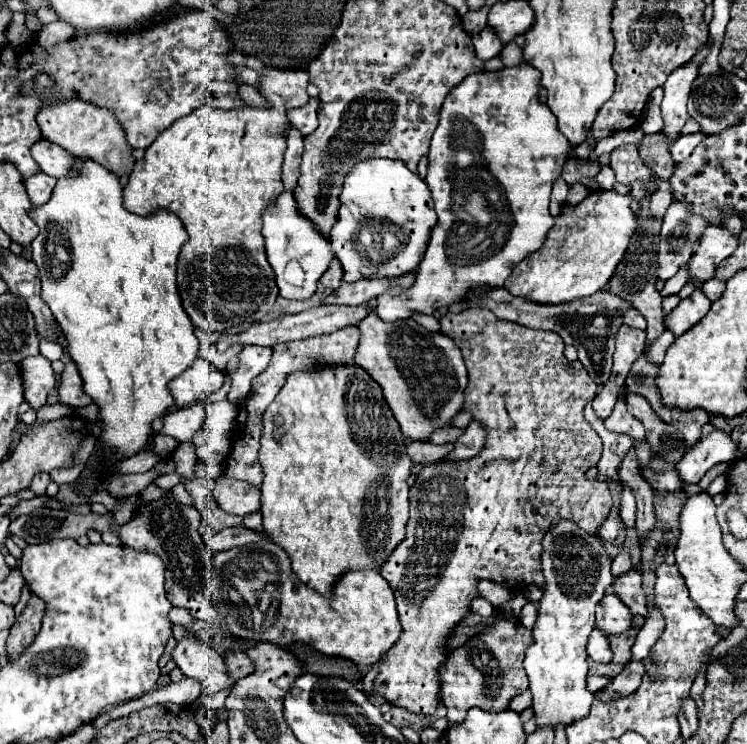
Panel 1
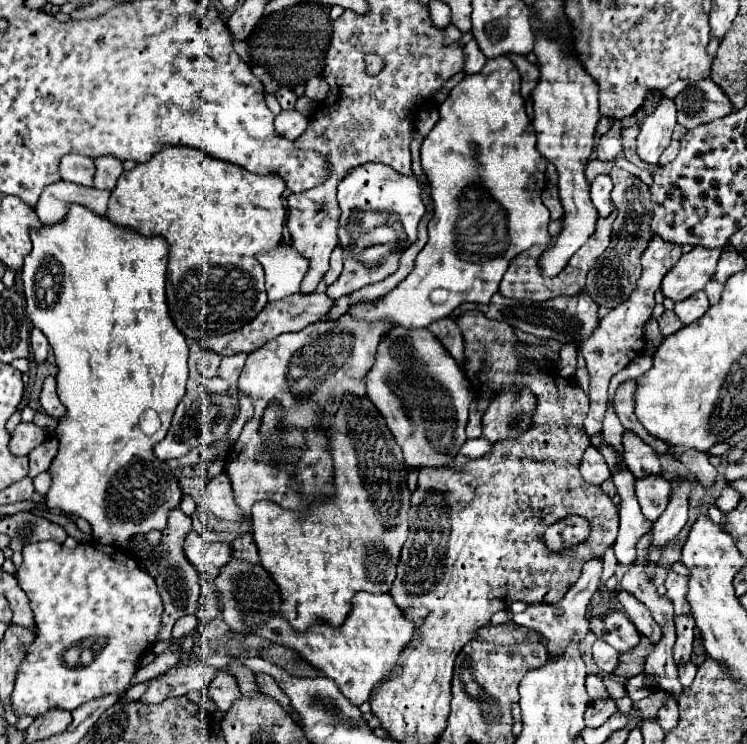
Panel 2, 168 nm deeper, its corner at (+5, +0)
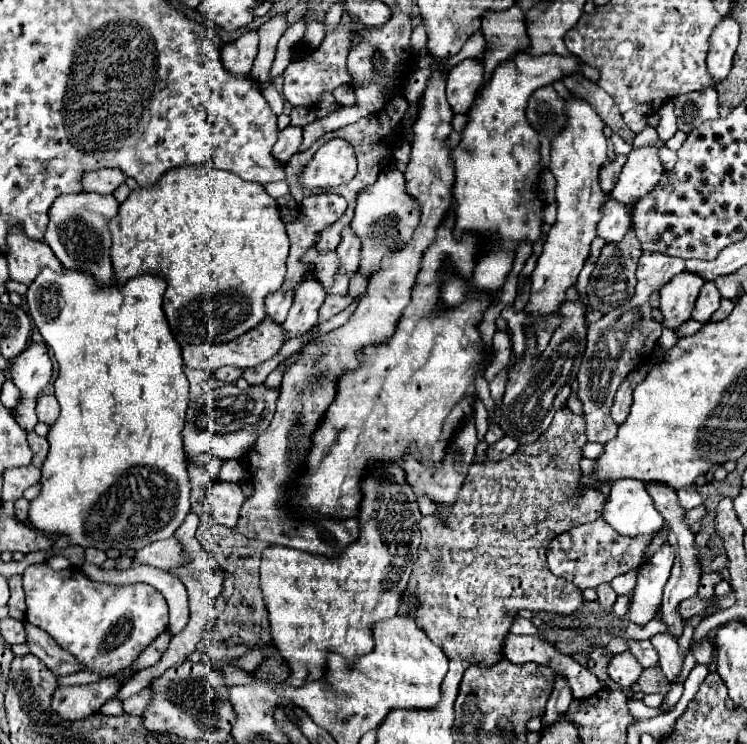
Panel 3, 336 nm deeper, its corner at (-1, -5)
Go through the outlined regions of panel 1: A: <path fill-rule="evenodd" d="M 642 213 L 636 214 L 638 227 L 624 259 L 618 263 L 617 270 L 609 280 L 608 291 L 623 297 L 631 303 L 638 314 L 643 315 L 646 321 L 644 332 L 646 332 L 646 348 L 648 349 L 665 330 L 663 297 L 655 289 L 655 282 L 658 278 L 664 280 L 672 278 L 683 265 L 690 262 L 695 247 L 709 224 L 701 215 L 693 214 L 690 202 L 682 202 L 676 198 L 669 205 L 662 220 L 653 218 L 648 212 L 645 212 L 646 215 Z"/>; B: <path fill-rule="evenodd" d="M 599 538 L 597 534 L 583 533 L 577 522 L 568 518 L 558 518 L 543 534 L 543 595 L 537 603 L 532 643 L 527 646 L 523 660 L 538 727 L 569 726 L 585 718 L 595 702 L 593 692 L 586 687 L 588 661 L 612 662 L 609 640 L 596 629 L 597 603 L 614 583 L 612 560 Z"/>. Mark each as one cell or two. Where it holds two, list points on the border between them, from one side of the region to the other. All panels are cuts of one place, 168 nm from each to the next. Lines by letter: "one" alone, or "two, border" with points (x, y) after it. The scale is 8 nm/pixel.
A: two, border (662, 220), (657, 242), (656, 275), (658, 277)
B: two, border (595, 627), (588, 635), (585, 646), (589, 660)

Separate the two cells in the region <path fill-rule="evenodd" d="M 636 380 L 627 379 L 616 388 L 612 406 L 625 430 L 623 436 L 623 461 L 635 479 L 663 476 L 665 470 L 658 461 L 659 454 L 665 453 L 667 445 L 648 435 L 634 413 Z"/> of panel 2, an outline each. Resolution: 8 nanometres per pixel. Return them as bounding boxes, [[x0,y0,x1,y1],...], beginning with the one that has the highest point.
[[612,379,667,454],[623,430,665,479]]

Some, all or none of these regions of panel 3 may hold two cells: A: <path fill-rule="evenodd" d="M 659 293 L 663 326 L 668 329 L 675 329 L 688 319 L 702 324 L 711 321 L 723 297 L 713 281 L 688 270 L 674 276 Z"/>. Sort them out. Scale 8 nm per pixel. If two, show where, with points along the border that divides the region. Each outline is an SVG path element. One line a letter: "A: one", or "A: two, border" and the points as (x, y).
A: two, border (707, 281), (699, 290), (694, 307), (690, 312), (691, 318)

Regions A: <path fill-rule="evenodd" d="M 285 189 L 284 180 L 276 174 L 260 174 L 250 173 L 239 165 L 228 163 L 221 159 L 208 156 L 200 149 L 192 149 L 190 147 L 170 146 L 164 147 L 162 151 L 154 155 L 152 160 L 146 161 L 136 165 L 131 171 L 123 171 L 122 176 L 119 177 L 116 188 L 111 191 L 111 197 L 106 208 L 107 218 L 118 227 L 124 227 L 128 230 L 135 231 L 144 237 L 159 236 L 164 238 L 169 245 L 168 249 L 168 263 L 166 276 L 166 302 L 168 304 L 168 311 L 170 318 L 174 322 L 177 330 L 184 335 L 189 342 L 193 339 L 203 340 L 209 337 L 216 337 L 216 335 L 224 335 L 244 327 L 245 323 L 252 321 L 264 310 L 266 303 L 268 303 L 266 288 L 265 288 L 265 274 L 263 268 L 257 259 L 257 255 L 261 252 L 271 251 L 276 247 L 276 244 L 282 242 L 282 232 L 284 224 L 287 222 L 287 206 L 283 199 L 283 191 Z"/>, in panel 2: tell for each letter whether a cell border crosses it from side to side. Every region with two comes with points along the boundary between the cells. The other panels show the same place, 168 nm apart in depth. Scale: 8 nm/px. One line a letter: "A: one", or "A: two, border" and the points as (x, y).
A: one

